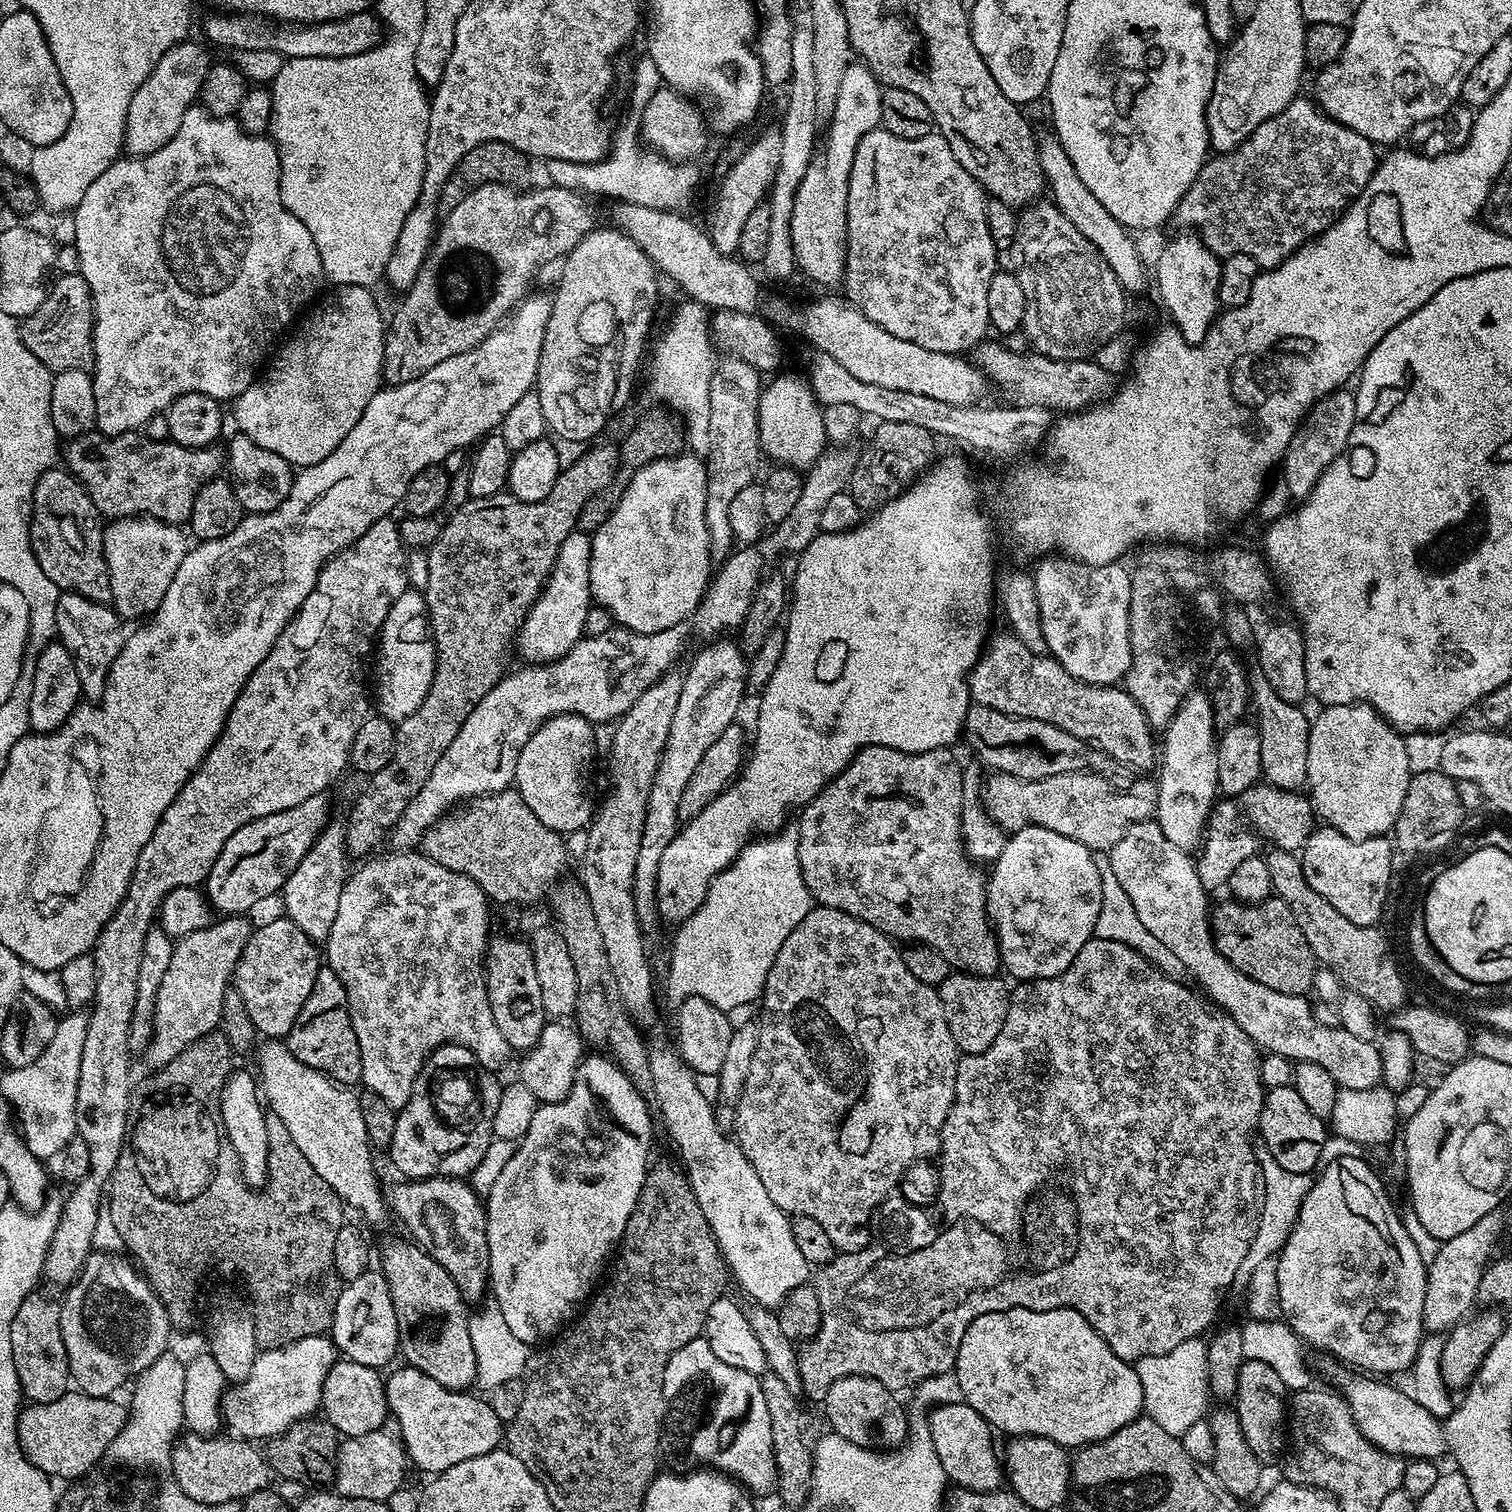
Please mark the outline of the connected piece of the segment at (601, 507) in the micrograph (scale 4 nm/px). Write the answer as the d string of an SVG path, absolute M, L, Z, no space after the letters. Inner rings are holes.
M664 406L652 407L656 408L650 409L649 412L633 426L632 433L625 438L624 444L622 443L620 469L617 471L616 479L612 480L610 484L602 490L598 490L596 494L591 495L586 501L586 506L582 506L582 510L576 519L576 526L579 531L591 534L602 527L606 522L606 518L610 518L610 514L614 514L614 506L618 506L618 502L624 493L625 484L632 481L632 474L639 468L655 460L660 460L664 456L678 456L685 451L686 429L679 415Z

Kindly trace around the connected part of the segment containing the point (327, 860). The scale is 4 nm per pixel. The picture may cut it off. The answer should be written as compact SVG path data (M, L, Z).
M329 822L320 832L320 837L310 846L306 858L298 862L294 874L290 874L282 889L283 915L292 920L294 926L302 930L302 934L317 942L327 941L330 926L334 926L334 917L338 914L338 901L342 899L344 881L350 872L350 868L344 865L344 830L343 823Z

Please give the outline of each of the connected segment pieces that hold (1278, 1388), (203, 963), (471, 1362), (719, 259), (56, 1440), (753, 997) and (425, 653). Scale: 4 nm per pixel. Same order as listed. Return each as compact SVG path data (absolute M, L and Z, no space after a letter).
M1245 1360L1238 1374L1234 1407L1250 1450L1266 1468L1279 1463L1286 1446L1283 1430L1287 1396L1287 1386L1269 1364L1261 1360Z
M228 914L217 919L210 926L206 926L202 930L194 930L175 941L170 970L166 970L166 974L162 974L162 986L158 986L156 995L154 1035L146 1045L149 1069L166 1067L171 1060L178 1058L178 1054L182 1054L182 1050L186 1050L186 1046L198 1042L198 1038L220 1028L220 1015L226 988L233 983L236 964L254 931L254 924L251 924L248 919L249 917L244 914Z
M411 1239L388 1240L378 1248L378 1268L388 1283L398 1318L398 1349L411 1367L449 1390L468 1390L476 1384L476 1359L470 1342L470 1315L460 1287L429 1252Z
M616 202L611 205L615 227L626 233L651 259L661 273L664 272L681 288L687 299L697 300L709 310L725 308L730 311L755 313L756 303L760 300L760 284L752 277L753 269L745 261L735 255L724 255L719 252L703 227L699 228L676 210L666 208L651 208L637 204Z
M69 1390L62 1398L45 1404L29 1403L16 1420L16 1433L20 1439L20 1449L28 1461L50 1478L61 1476L64 1482L76 1482L87 1477L88 1472L100 1459L108 1456L108 1447L118 1438L118 1434L128 1422L128 1408L120 1405L116 1398L88 1396L79 1390Z
M785 826L775 834L768 834L763 838L753 839L740 851L738 858L729 868L719 872L708 883L708 893L702 902L702 906L698 906L698 910L694 910L694 914L677 927L680 929L677 930L676 941L672 944L672 961L668 964L668 996L673 1000L673 1005L679 1006L688 996L697 996L698 998L706 998L706 1002L718 1006L723 1012L728 1012L731 1007L759 1001L770 966L774 962L778 950L782 950L782 942L786 942L786 938L790 938L790 930L794 930L794 926L798 926L798 922L802 922L802 918L806 918L806 914L814 906L810 890L802 878L802 866L798 860L799 837L800 833L795 827Z
M415 590L403 592L398 602L394 602L386 622L380 628L378 655L374 660L375 711L393 722L410 718L410 714L414 714L414 710L422 706L422 698L426 698L430 682L434 682L435 669L436 644L432 641L428 609L423 595Z

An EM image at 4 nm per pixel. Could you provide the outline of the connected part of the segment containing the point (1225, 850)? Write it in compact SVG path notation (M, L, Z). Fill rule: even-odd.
M1256 782L1245 792L1239 793L1237 800L1221 799L1208 816L1208 825L1204 827L1202 843L1198 848L1200 857L1197 855L1194 860L1204 889L1223 889L1230 874L1234 874L1234 869L1246 862L1246 858L1257 855L1256 832L1262 839L1269 840L1269 845L1284 852L1303 849L1308 836L1314 831L1314 807L1307 795L1300 795L1304 794L1291 788L1276 788L1267 782Z

